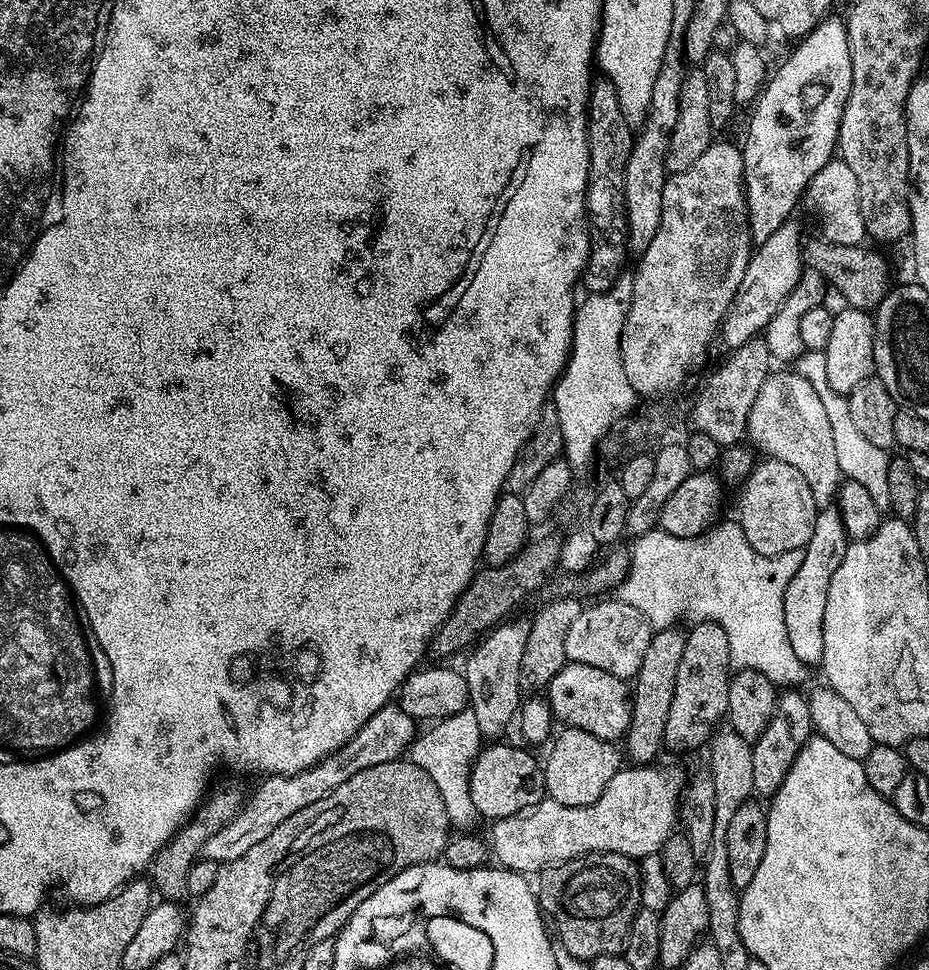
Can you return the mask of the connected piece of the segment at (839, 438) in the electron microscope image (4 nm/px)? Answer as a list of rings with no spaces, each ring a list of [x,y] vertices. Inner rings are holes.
[[[803,351],[794,361],[794,370],[807,382],[810,382],[821,400],[823,409],[826,410],[827,421],[830,422],[831,437],[834,438],[835,457],[838,458],[841,477],[844,480],[859,482],[873,496],[874,502],[881,510],[890,509],[889,473],[887,470],[890,459],[889,453],[885,449],[874,446],[867,438],[862,438],[862,434],[858,434],[854,422],[850,422],[848,397],[830,390],[830,382],[826,382],[824,353]]]

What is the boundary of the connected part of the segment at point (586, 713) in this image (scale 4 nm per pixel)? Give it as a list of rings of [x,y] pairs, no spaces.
[[[565,663],[554,678],[550,678],[546,685],[546,699],[548,706],[552,710],[553,717],[561,725],[578,730],[586,730],[587,733],[596,735],[598,739],[604,741],[619,741],[627,732],[632,717],[632,693],[627,680],[619,680],[614,674],[606,674],[602,670],[594,670],[594,666],[585,664]]]

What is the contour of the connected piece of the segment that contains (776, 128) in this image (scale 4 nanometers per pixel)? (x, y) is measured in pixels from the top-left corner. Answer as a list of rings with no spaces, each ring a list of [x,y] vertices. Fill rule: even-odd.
[[[825,18],[817,24],[814,30],[810,30],[799,41],[800,44],[791,49],[784,56],[780,68],[777,68],[767,77],[763,91],[754,101],[754,107],[751,109],[752,117],[748,120],[748,137],[742,143],[742,151],[744,154],[744,197],[746,198],[746,206],[748,207],[748,232],[752,236],[753,245],[766,242],[766,238],[770,238],[770,234],[774,234],[774,230],[778,230],[778,226],[789,223],[792,211],[795,210],[796,204],[801,203],[804,192],[814,174],[826,166],[828,162],[833,160],[837,155],[838,145],[840,142],[840,123],[842,122],[842,114],[846,110],[846,98],[850,98],[850,82],[852,81],[852,67],[850,66],[850,42],[848,41],[848,25],[843,19],[832,20],[833,18]]]

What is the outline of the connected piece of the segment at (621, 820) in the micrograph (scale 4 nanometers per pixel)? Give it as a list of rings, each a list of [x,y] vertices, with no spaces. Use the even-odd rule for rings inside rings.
[[[624,766],[614,774],[609,784],[596,802],[588,806],[562,806],[545,798],[532,808],[491,821],[486,839],[495,863],[501,868],[521,874],[539,874],[546,868],[562,860],[573,860],[594,852],[613,852],[633,858],[654,856],[664,847],[666,838],[672,835],[678,824],[680,793],[684,791],[686,776],[676,768],[656,768],[657,766]]]

